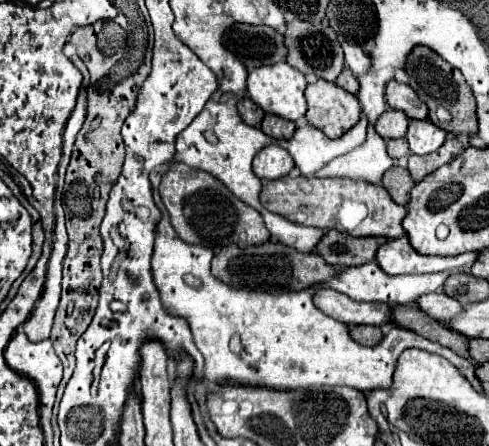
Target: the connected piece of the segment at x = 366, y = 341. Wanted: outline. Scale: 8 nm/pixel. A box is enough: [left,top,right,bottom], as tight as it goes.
[350,326,382,346]

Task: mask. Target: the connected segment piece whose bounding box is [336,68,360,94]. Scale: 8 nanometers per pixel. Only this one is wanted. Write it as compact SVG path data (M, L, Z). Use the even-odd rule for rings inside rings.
M346 68L346 70L342 70L340 72L340 78L336 78L336 84L340 86L340 88L344 88L344 90L348 90L348 92L352 92L352 94L356 94L358 92L358 80L356 80L356 76Z

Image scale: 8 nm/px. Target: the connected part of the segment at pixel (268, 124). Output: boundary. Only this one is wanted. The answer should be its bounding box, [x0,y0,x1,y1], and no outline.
[262,114,296,138]

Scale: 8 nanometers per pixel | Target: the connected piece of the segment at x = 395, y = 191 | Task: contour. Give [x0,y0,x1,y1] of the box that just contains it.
[382,166,414,206]

